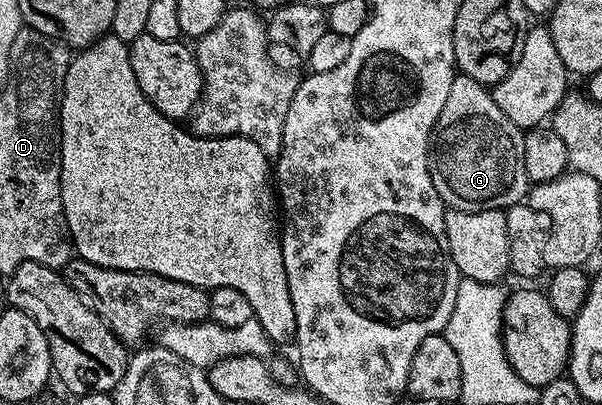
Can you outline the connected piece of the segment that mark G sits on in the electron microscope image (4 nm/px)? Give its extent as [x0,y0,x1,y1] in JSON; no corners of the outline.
[430,74,532,209]

